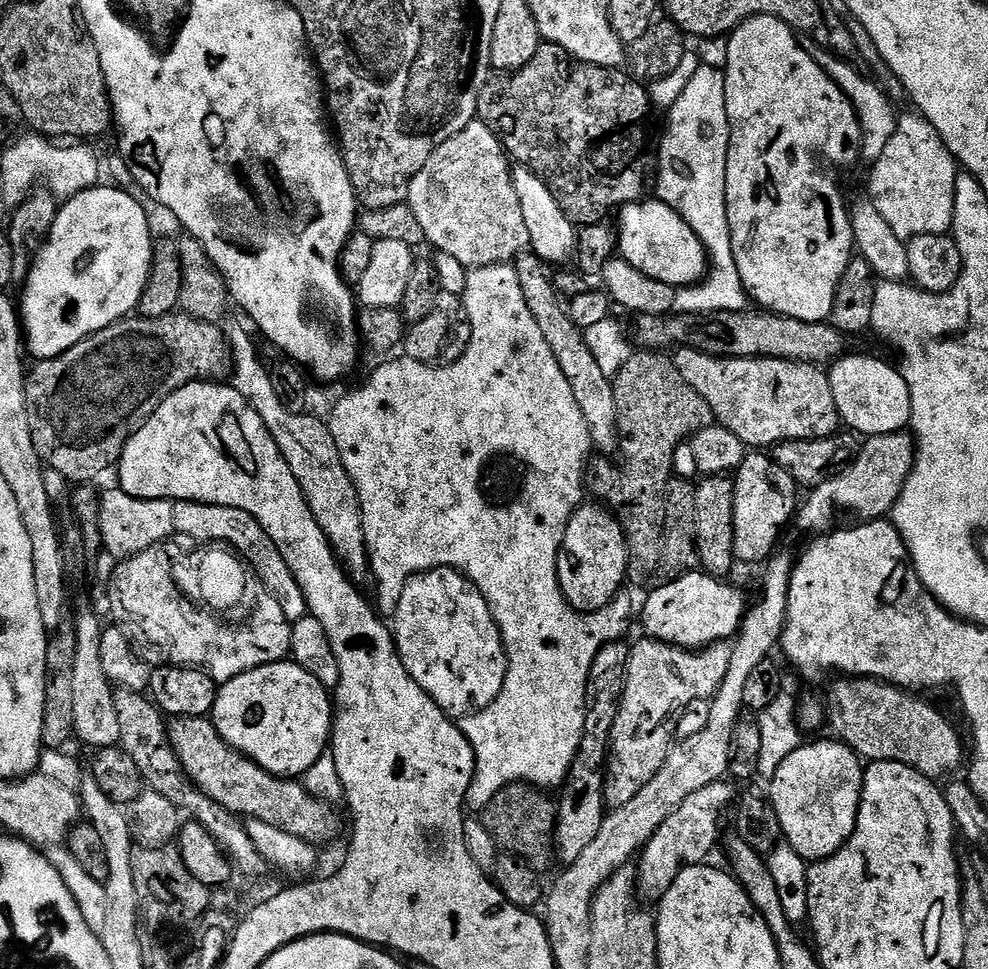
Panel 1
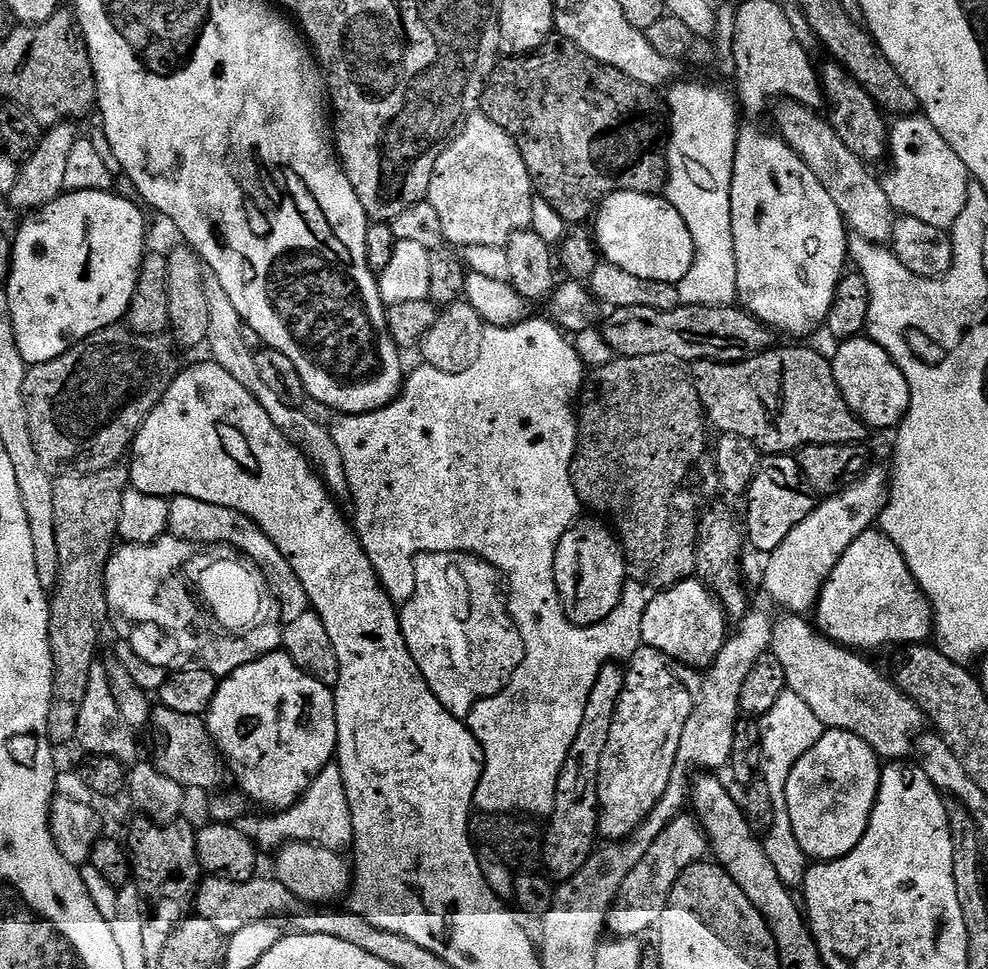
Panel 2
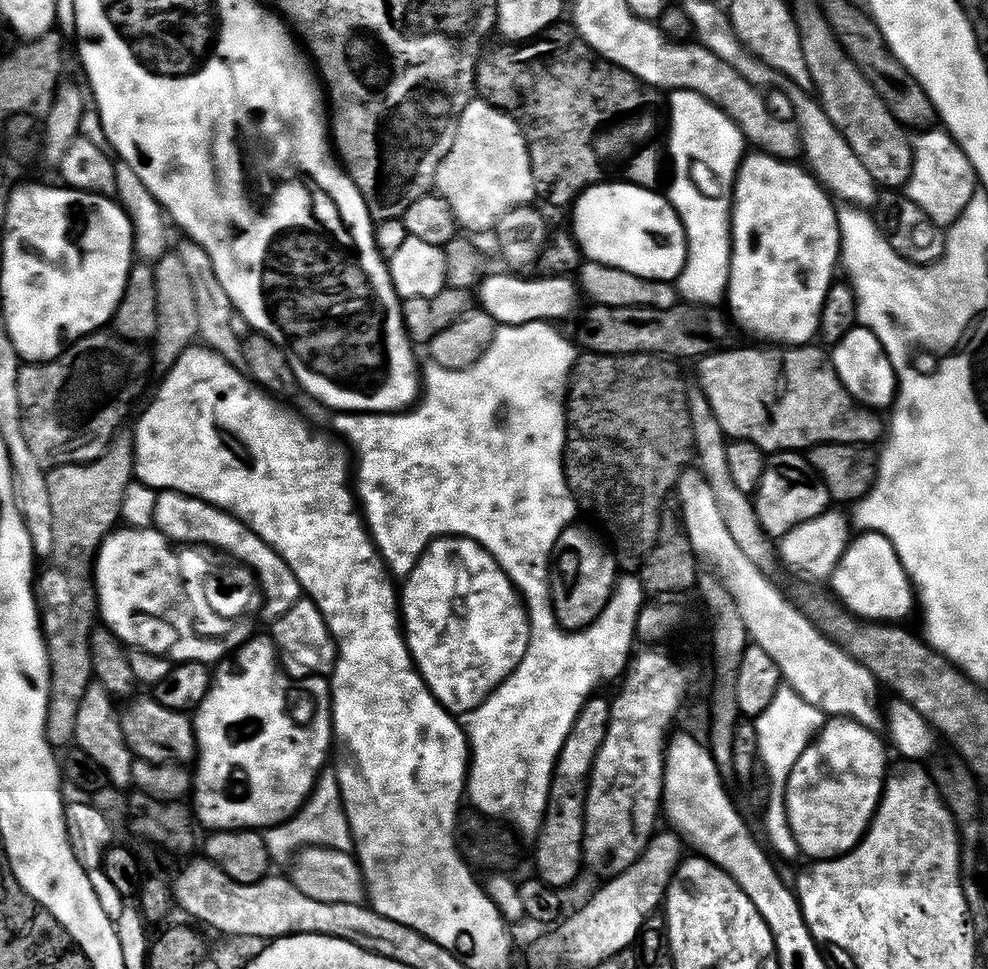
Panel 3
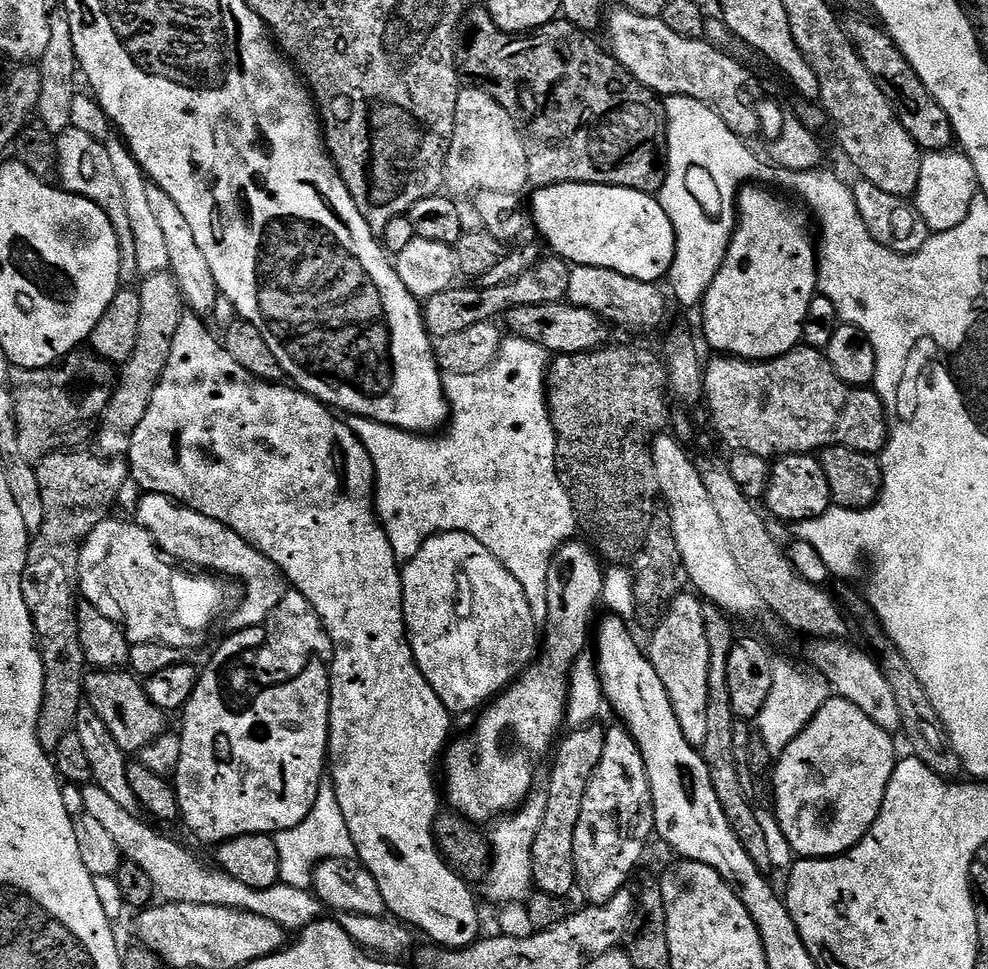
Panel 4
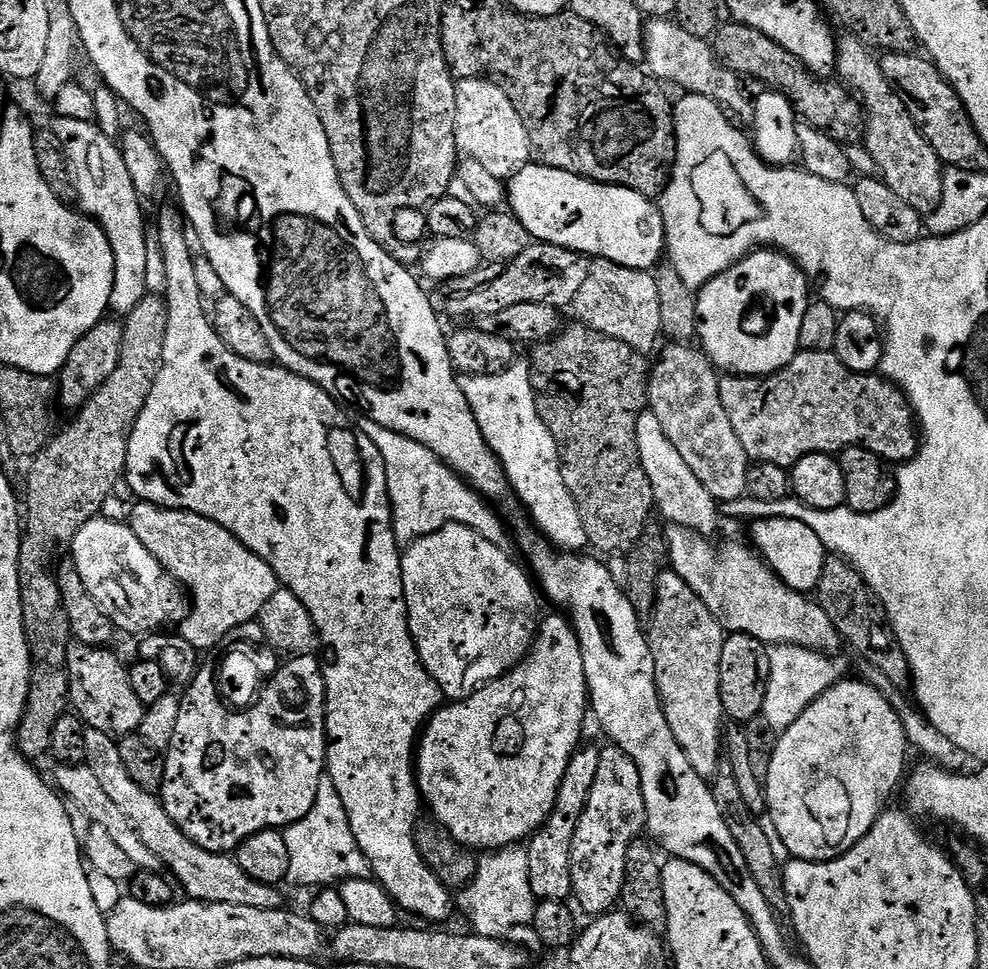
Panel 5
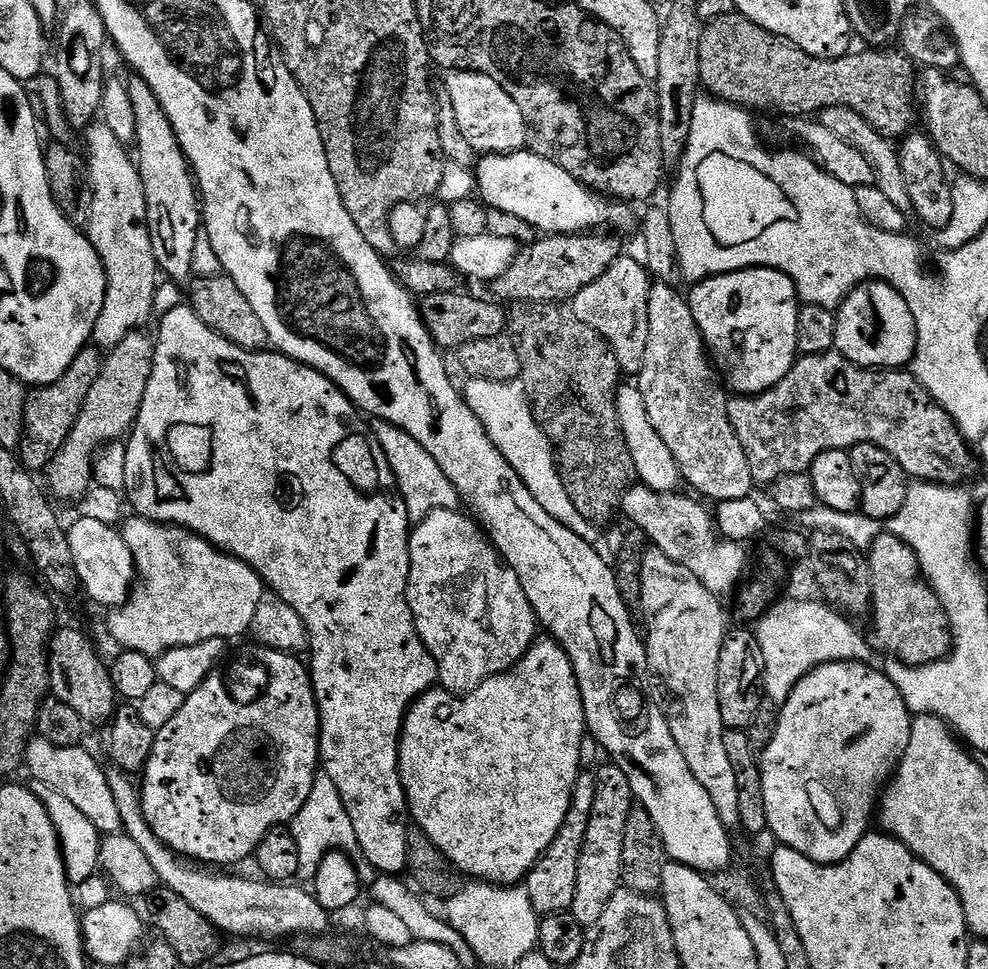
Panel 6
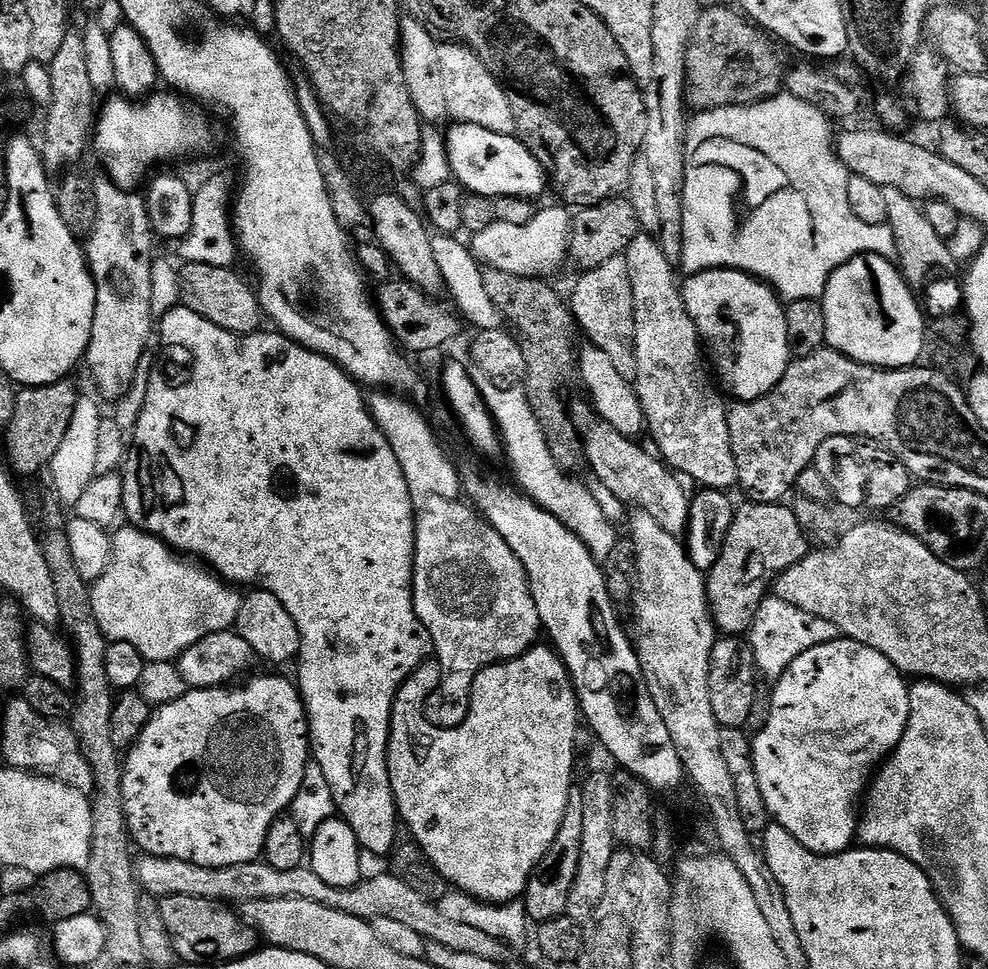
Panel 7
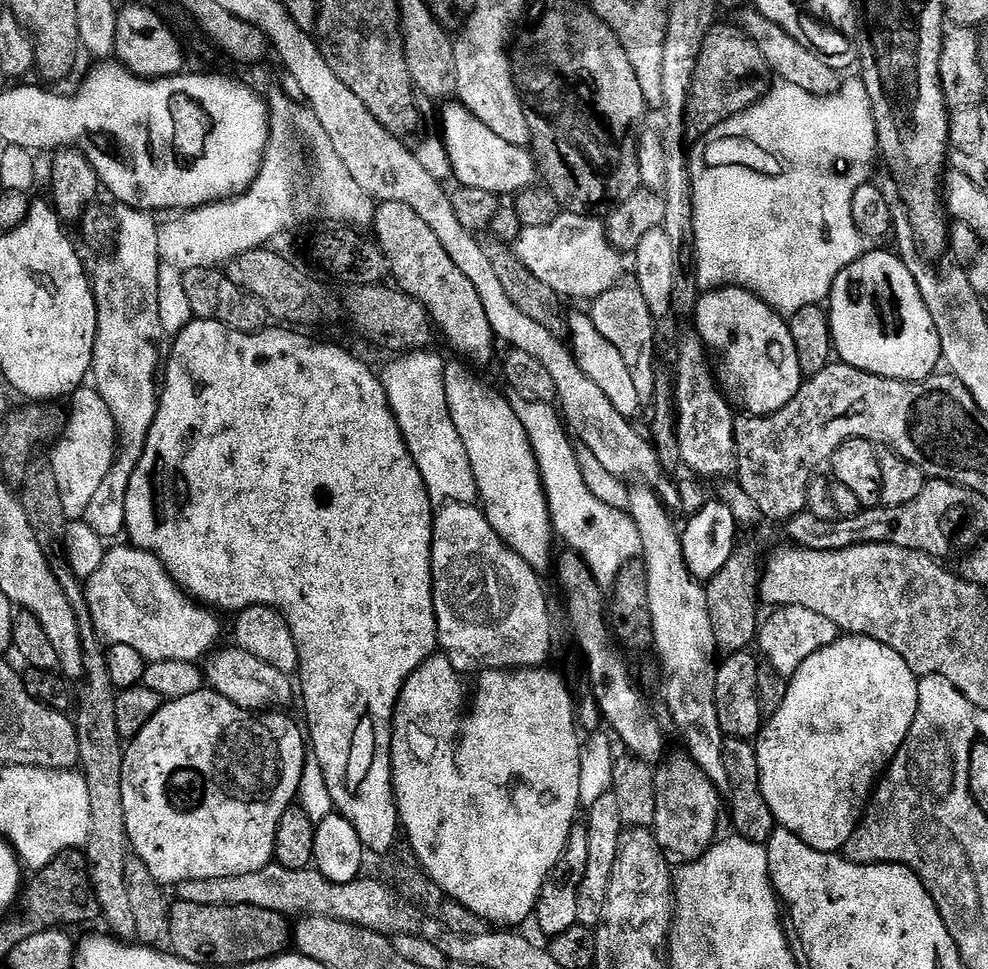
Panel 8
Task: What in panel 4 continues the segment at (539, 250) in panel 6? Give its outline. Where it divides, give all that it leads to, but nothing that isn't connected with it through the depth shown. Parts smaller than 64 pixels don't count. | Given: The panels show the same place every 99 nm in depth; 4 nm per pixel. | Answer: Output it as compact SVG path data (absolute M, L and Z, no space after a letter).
M552 254L542 258L530 271L514 278L509 284L494 286L493 289L484 289L479 286L460 288L453 286L442 290L438 294L427 297L423 301L424 325L428 328L429 336L437 341L450 338L450 334L459 334L469 326L487 324L503 317L514 307L530 306L531 304L558 303L563 301L568 294L571 282L572 268L568 261L561 260Z

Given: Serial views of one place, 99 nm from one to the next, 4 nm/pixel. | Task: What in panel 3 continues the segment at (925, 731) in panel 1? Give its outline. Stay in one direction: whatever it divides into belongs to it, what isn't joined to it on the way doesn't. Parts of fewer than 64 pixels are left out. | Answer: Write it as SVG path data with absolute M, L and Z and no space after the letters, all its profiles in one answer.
M699 470L681 471L674 492L677 497L680 495L679 511L692 549L703 563L705 560L709 564L707 567L733 596L751 643L766 650L766 654L778 662L778 670L787 687L794 689L806 698L806 702L820 708L829 717L857 720L859 724L875 729L879 720L881 723L882 716L876 713L875 706L864 693L864 669L843 648L818 631L799 607L794 608L784 600L783 594L768 581L771 579L765 572L754 566L742 550L738 550L734 538L730 538L730 530L726 530L726 522L718 510L718 498L714 498L714 490L710 490L710 482L706 482Z

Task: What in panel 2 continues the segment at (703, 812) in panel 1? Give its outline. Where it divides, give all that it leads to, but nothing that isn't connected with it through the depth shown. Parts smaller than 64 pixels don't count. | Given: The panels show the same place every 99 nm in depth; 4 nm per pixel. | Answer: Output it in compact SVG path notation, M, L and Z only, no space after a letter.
M692 814L675 816L669 824L658 834L654 846L646 850L646 858L626 874L626 882L622 882L620 895L608 914L607 931L619 939L633 939L642 936L657 927L666 910L666 902L672 893L672 887L678 878L691 864L699 864L705 859L710 845L700 821Z

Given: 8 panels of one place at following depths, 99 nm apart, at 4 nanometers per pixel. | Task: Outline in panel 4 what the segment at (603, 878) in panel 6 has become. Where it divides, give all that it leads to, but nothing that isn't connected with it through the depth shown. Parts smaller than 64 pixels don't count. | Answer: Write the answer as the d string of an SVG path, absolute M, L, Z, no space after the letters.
M622 726L608 728L602 742L600 761L592 772L588 784L583 785L582 814L574 832L574 850L571 864L576 867L576 883L579 891L589 905L599 906L610 902L614 894L625 891L626 885L633 879L630 862L638 858L643 861L648 848L648 839L654 833L650 824L656 824L652 786L640 745L630 742L622 734Z

